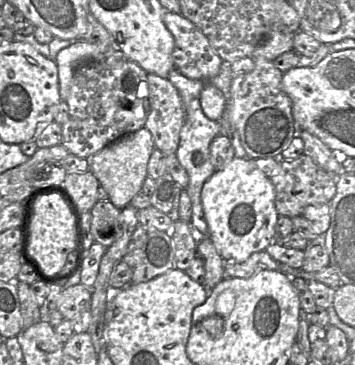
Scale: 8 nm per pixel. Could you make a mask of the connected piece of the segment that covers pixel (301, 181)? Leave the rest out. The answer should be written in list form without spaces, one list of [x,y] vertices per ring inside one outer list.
[[[304,154],[294,160],[281,160],[278,173],[270,178],[275,189],[275,208],[278,214],[293,218],[302,215],[307,206],[328,204],[336,193],[337,179],[337,175],[321,169]]]

